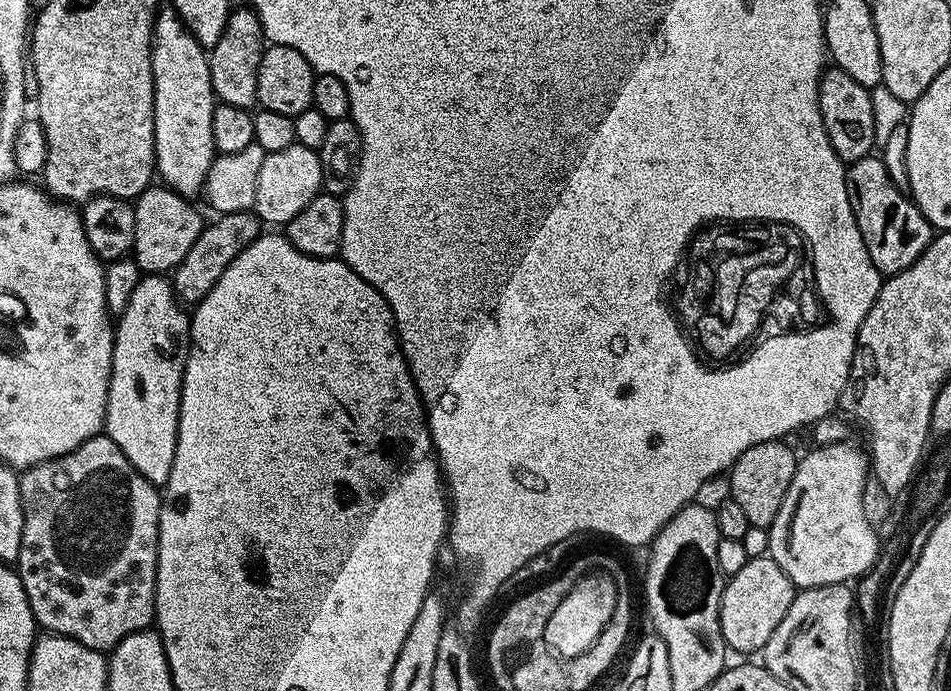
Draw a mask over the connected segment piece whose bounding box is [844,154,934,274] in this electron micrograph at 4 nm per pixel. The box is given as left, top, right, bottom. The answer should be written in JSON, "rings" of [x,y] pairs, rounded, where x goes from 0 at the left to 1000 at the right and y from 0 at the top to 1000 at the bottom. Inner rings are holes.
{"rings":[[[914,223],[895,233],[887,256],[894,304],[902,321],[902,333],[917,381],[926,397],[941,397],[956,388],[979,350],[982,340],[980,323],[967,308],[967,300],[938,262],[924,224]]]}

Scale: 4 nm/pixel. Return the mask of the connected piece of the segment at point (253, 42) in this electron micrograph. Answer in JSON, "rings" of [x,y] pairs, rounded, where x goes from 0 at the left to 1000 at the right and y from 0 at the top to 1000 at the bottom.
{"rings":[[[261,9],[245,10],[240,20],[238,43],[233,43],[229,67],[222,69],[219,82],[223,132],[226,133],[230,149],[259,158],[264,158],[270,149],[271,96],[279,68],[278,45],[268,17]]]}

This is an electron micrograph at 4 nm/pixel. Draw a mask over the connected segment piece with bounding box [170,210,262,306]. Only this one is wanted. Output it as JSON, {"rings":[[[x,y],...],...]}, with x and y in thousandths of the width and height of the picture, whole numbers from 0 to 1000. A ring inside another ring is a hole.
{"rings":[[[268,305],[237,307],[226,315],[228,318],[224,324],[223,320],[216,323],[212,339],[204,344],[204,356],[196,362],[196,373],[191,373],[191,379],[179,399],[182,423],[198,443],[205,443],[215,434],[227,405],[233,402],[238,385],[242,385],[242,379],[246,379],[246,373],[250,373],[250,368],[254,368],[254,362],[259,362],[263,350],[275,340],[275,320]]]}

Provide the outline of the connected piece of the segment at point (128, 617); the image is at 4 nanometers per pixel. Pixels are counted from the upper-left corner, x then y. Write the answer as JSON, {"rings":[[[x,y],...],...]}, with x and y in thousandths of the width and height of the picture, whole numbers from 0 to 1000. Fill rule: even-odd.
{"rings":[[[102,628],[86,640],[78,653],[56,666],[49,666],[28,679],[21,689],[21,725],[25,740],[25,766],[19,806],[21,841],[27,854],[27,865],[34,878],[39,904],[47,916],[68,920],[80,926],[100,944],[117,945],[118,939],[142,915],[152,913],[161,902],[164,889],[164,792],[168,789],[168,732],[169,713],[165,702],[159,700],[126,654],[126,648],[113,628]]]}

